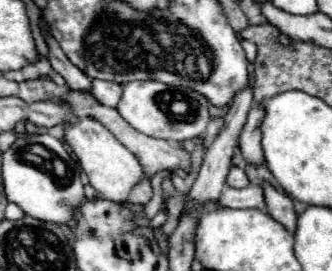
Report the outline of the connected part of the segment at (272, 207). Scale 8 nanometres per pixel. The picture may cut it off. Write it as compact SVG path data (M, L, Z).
M262 181L260 187L264 189L264 203L266 203L266 211L272 219L276 219L278 223L282 223L290 233L296 233L296 221L298 221L298 215L294 211L294 203L292 199L274 189L268 181Z

